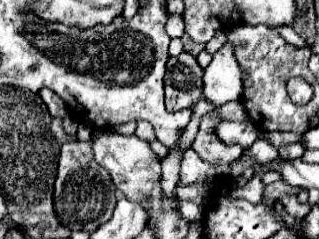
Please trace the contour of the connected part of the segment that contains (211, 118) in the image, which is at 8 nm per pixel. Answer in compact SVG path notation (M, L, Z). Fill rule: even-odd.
M207 113L201 121L199 133L193 141L193 149L211 165L229 165L229 161L235 161L243 152L239 144L219 143L219 139L213 135L213 127L221 117L217 113Z

